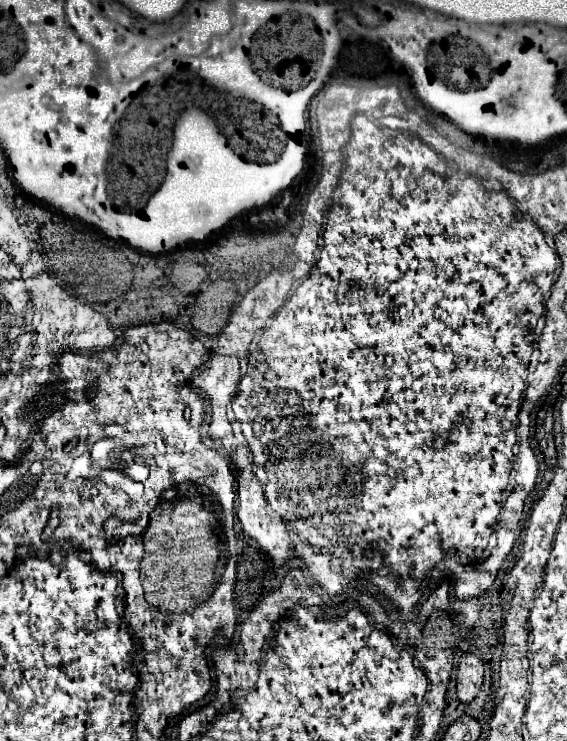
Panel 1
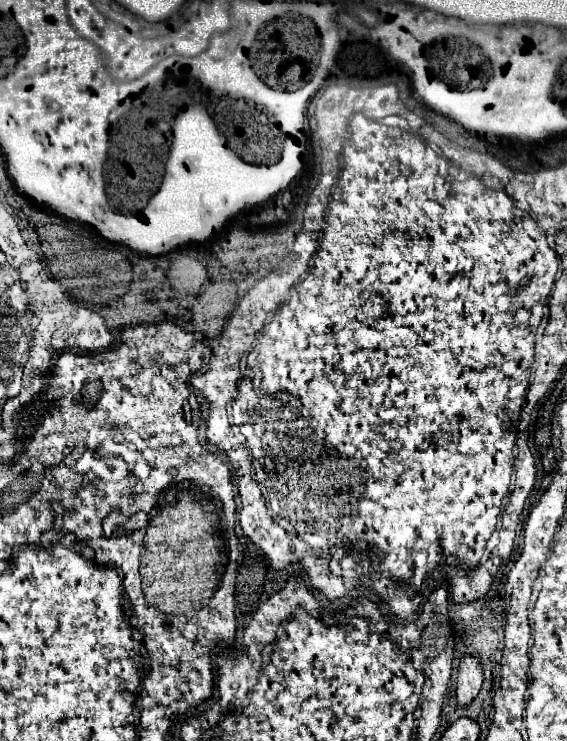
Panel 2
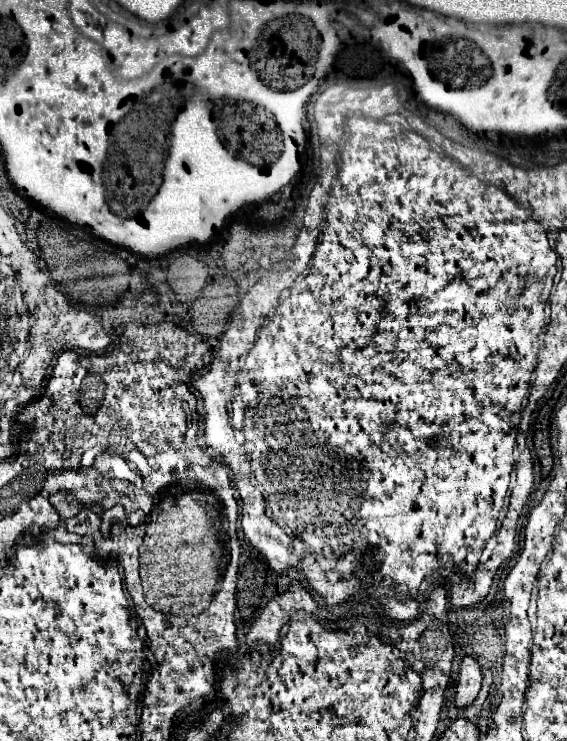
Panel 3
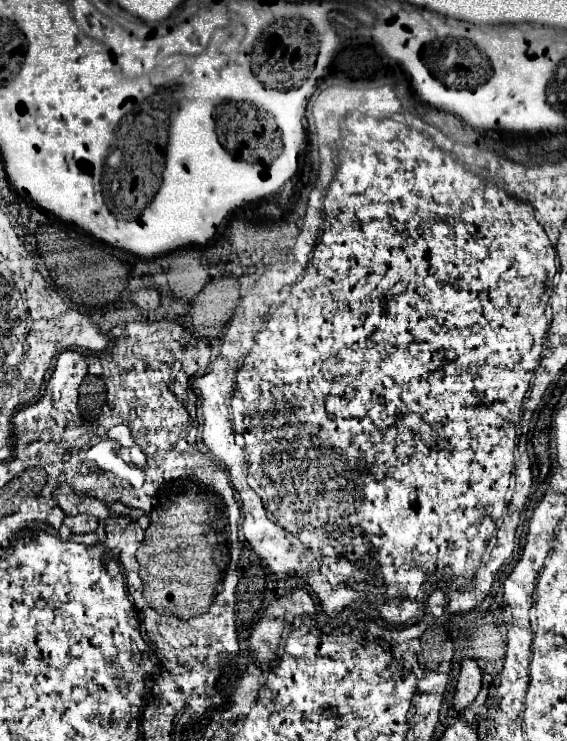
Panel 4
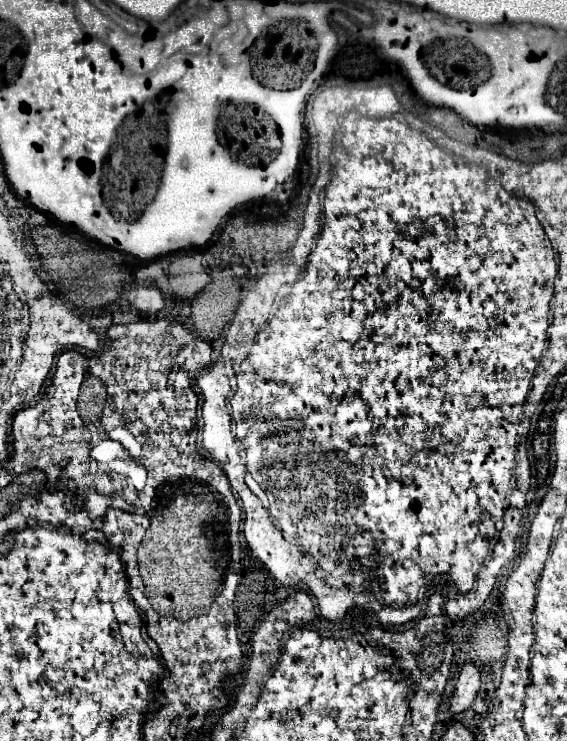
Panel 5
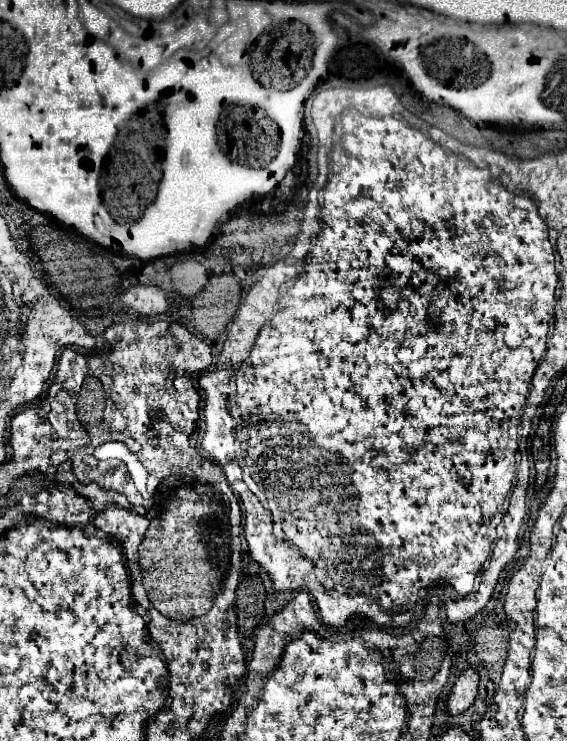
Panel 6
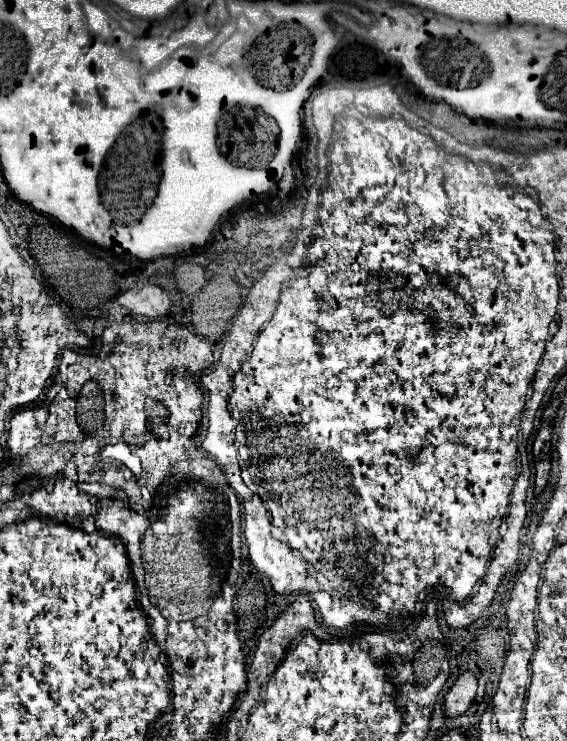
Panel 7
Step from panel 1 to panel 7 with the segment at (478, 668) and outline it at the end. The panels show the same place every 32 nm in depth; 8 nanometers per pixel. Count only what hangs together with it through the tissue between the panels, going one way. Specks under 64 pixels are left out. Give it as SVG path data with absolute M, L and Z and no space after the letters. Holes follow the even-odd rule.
M464 672L458 676L456 684L448 690L446 698L444 698L444 708L446 708L446 716L460 716L464 714L470 704L474 702L476 696L476 686L478 686L478 678L472 672Z

